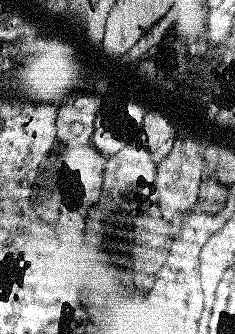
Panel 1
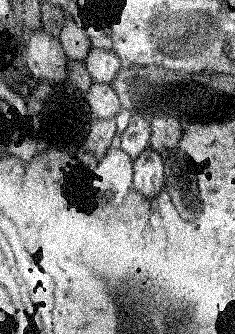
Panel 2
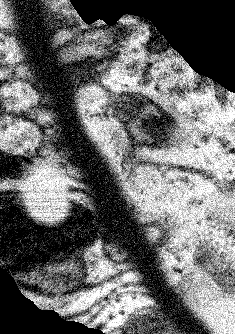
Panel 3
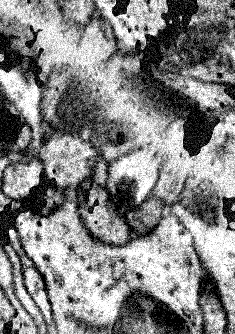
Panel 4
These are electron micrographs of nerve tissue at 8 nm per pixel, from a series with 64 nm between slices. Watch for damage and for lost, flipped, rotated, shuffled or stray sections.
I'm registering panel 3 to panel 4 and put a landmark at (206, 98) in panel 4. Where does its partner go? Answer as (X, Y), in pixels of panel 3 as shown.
(76, 60)

